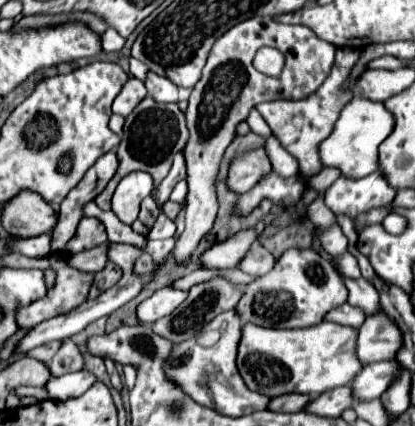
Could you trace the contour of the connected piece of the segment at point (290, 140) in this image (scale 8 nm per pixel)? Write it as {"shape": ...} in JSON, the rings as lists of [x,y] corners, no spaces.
{"shape":[[[337,48],[335,61],[329,76],[325,78],[325,84],[319,86],[313,94],[301,100],[275,100],[275,102],[263,102],[255,106],[267,126],[271,128],[273,136],[281,142],[281,146],[291,152],[299,160],[301,174],[311,178],[321,172],[321,162],[319,162],[319,144],[333,132],[335,122],[339,118],[341,108],[351,100],[351,92],[341,92],[341,84],[347,80],[351,68],[355,66],[359,58],[357,48]]]}

